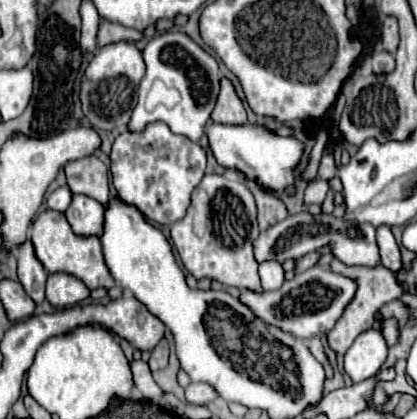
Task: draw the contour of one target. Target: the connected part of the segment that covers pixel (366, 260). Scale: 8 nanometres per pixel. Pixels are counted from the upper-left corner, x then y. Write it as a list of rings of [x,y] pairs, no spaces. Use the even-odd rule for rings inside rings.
[[[300,212],[300,214],[288,216],[282,222],[276,222],[274,226],[260,230],[260,234],[252,242],[252,246],[254,246],[254,258],[256,258],[258,264],[262,264],[266,260],[276,260],[276,262],[282,264],[290,258],[294,260],[294,258],[300,258],[308,252],[330,246],[334,258],[338,258],[346,266],[368,266],[368,268],[380,266],[380,254],[378,254],[378,244],[376,244],[376,228],[372,224],[334,218],[332,214],[312,216],[310,212]]]

